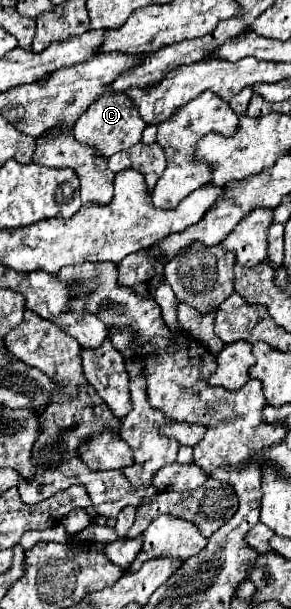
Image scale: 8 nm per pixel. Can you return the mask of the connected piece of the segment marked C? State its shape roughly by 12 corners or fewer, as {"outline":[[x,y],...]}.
{"outline":[[105,89],[75,139],[111,157],[141,141],[145,121],[125,93]]}

